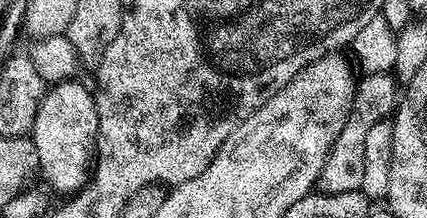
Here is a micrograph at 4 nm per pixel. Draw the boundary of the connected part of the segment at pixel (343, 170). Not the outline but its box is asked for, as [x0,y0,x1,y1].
[316,73,397,194]

